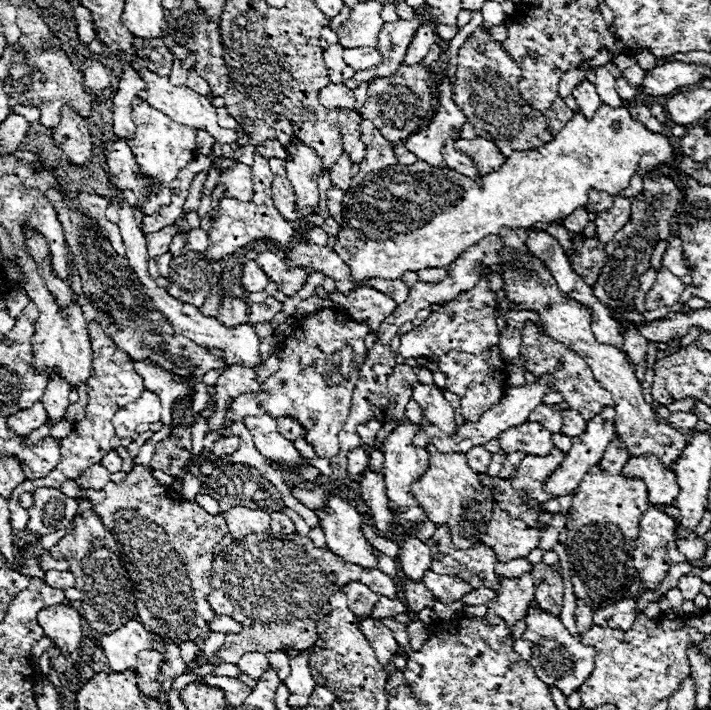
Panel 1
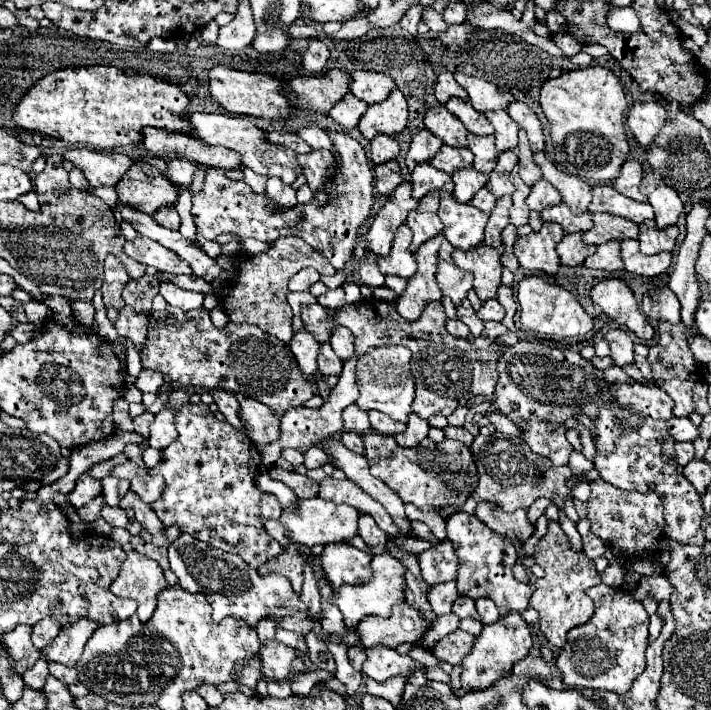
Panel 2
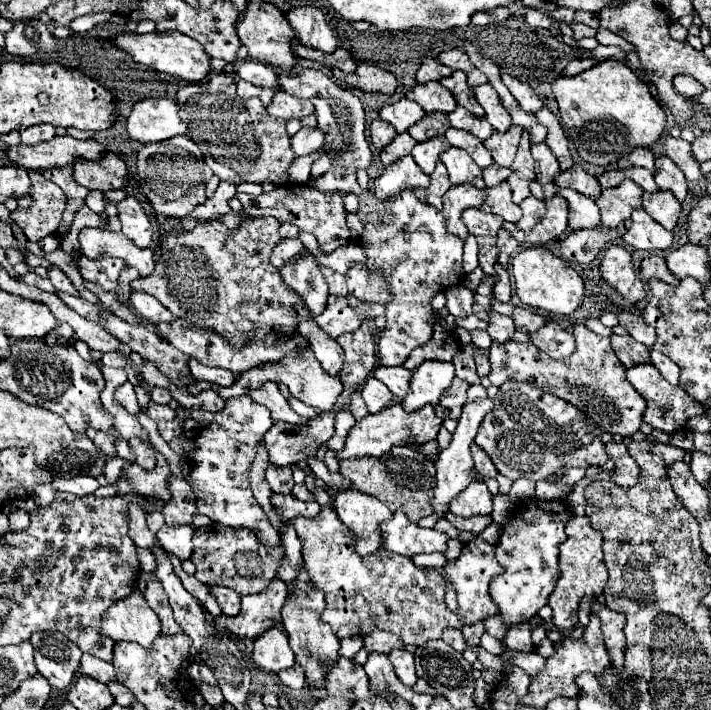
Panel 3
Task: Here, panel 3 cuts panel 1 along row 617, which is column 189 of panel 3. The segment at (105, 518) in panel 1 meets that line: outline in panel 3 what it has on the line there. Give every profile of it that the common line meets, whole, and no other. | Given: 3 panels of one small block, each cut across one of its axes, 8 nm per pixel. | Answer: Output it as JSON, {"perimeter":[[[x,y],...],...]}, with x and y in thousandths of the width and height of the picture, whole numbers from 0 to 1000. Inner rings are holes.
{"perimeter":[[[245,192],[239,197],[203,203],[203,208],[194,214],[191,223],[191,239],[194,239],[197,268],[208,279],[214,293],[231,304],[245,304],[245,307],[259,307],[276,290],[287,287],[290,256],[301,248],[278,203],[270,200],[264,192]]]}

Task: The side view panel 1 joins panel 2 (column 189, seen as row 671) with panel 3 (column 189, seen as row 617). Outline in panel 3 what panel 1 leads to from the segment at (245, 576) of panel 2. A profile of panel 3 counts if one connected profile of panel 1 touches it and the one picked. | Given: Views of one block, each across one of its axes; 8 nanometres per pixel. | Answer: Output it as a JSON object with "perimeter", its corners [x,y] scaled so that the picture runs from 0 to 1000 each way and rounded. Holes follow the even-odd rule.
{"perimeter":[[[264,738],[252,742],[232,739],[219,751],[219,756],[231,775],[253,783],[253,789],[264,789],[270,780],[270,749],[273,746]]]}

